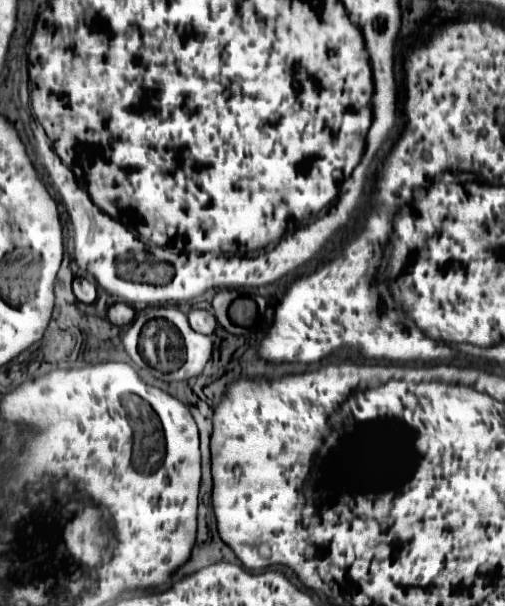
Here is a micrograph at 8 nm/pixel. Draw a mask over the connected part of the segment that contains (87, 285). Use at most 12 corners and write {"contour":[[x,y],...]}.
{"contour":[[77,277],[73,293],[81,303],[93,303],[95,285],[89,279]]}

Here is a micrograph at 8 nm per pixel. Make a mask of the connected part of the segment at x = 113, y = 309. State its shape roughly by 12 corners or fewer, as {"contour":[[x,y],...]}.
{"contour":[[125,303],[109,307],[113,325],[129,325],[135,309]]}

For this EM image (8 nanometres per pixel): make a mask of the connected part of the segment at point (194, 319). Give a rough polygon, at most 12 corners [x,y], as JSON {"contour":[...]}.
{"contour":[[203,309],[189,311],[189,325],[203,335],[215,331],[215,317]]}

